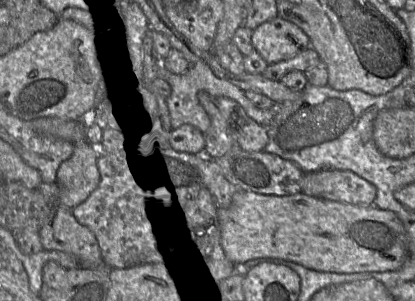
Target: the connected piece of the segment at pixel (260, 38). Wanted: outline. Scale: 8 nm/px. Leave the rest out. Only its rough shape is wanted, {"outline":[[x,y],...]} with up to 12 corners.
{"outline":[[279,16],[254,29],[268,65],[310,47],[306,33]]}

